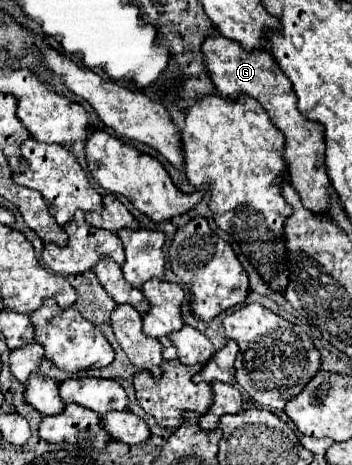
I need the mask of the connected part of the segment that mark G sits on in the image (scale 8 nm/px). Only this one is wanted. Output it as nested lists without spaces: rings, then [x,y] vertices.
[[[211,36],[203,44],[203,54],[207,54],[207,70],[209,76],[225,98],[237,100],[241,94],[255,98],[269,114],[271,122],[283,132],[285,136],[285,160],[289,164],[289,180],[291,186],[297,190],[303,206],[313,214],[329,214],[329,176],[325,170],[325,132],[319,122],[307,120],[297,110],[297,96],[291,88],[289,78],[281,72],[277,62],[267,54],[267,50],[243,50],[237,42],[223,38],[223,36]]]

